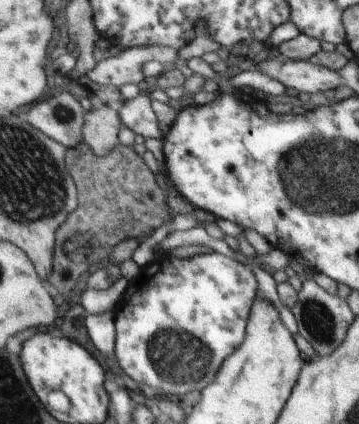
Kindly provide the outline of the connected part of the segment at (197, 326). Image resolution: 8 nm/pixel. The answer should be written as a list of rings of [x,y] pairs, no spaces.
[[[168,252],[161,253],[155,258],[151,267],[144,270],[138,280],[130,283],[115,309],[116,354],[118,354],[118,360],[120,360],[118,364],[124,368],[124,372],[130,378],[134,378],[135,383],[162,390],[162,394],[177,397],[181,404],[182,398],[189,392],[194,390],[201,391],[203,388],[206,388],[216,378],[216,374],[218,374],[218,370],[224,364],[224,360],[228,358],[228,354],[234,354],[240,348],[240,344],[244,340],[245,328],[246,324],[248,324],[248,316],[252,302],[254,302],[254,296],[258,295],[257,290],[258,284],[252,269],[236,260],[232,260],[232,258],[228,258],[228,256],[214,252],[180,259]]]

